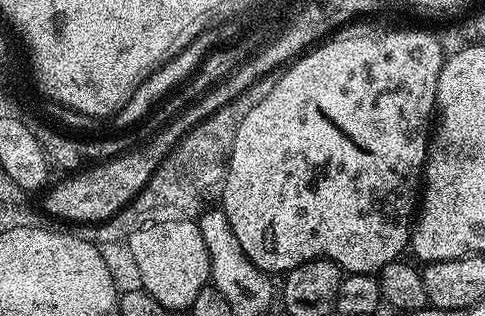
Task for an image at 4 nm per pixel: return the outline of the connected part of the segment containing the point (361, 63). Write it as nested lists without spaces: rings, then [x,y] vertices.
[[[392,28],[391,35],[392,38],[380,38],[380,42],[336,42],[336,46],[329,46],[326,40],[321,41],[315,48],[299,55],[280,74],[273,90],[246,115],[246,120],[242,120],[230,152],[222,208],[226,212],[226,220],[230,220],[230,228],[234,228],[234,236],[238,236],[238,244],[242,244],[242,252],[250,256],[259,270],[280,276],[315,258],[329,258],[339,264],[341,271],[349,274],[375,275],[386,264],[397,261],[403,250],[409,249],[410,231],[422,190],[424,164],[428,160],[430,127],[437,113],[438,76],[444,67],[446,50],[440,47],[434,35],[424,30]]]

